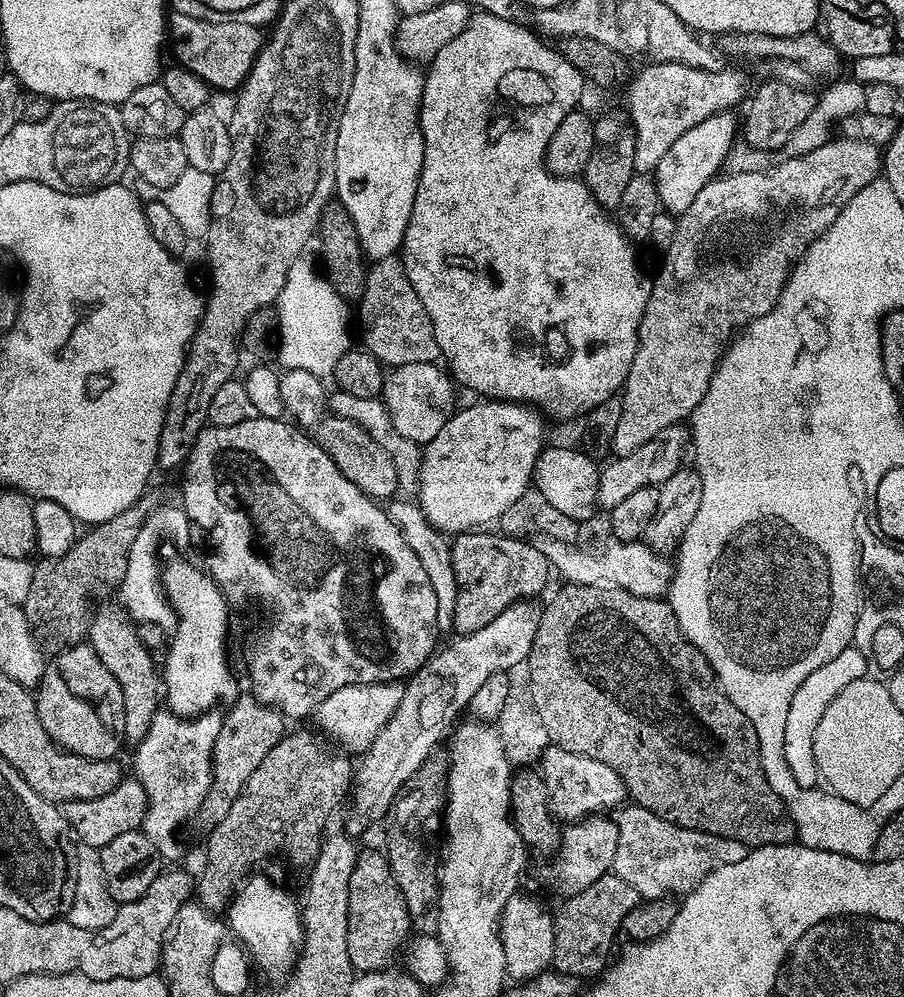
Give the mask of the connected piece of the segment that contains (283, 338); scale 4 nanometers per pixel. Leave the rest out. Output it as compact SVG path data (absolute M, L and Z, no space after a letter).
M308 258L298 259L290 266L290 274L286 274L286 286L282 286L278 301L278 360L284 368L308 370L328 378L335 373L338 358L353 347L352 332L348 329L349 305L313 264Z

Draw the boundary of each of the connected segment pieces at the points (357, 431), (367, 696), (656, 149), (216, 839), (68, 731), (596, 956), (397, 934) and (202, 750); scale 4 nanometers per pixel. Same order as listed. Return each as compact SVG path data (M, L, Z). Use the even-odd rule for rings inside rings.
M328 414L316 425L314 439L322 446L322 450L326 450L326 454L330 454L334 466L338 466L338 470L342 470L342 474L350 478L354 486L358 486L358 490L362 490L377 502L387 501L397 495L398 474L394 474L390 454L386 454L386 450L382 450L382 446L378 446L378 442L374 442L374 438L366 434L366 430L362 430L362 426L346 418Z
M393 682L390 684L351 684L342 686L342 690L334 690L326 702L317 706L314 713L315 727L329 741L337 740L339 747L345 753L362 754L378 738L382 726L390 722L394 710L398 710L398 702L402 702L404 684Z
M648 62L643 66L645 68L637 76L635 73L631 77L626 88L626 111L631 116L636 131L634 166L640 174L655 173L658 162L662 162L666 155L666 150L670 150L670 146L674 146L674 142L686 130L705 122L711 115L735 109L735 104L739 105L750 92L747 78L728 66L721 67L718 72L707 72L685 64Z
M289 731L283 736L274 750L270 750L270 754L262 758L262 766L258 766L254 774L250 774L246 786L242 786L242 794L234 798L234 806L230 806L226 818L222 818L222 822L218 822L218 826L207 833L208 857L204 860L200 881L197 884L195 881L194 884L194 896L201 908L213 914L223 913L235 896L236 889L253 871L252 864L267 856L285 856L294 867L304 869L316 861L316 856L320 853L320 842L324 839L324 827L337 815L336 807L343 800L345 803L353 785L354 764L353 761L348 761L351 759L343 751L328 752L329 745L325 737L312 732Z
M85 642L67 648L64 652L55 653L44 665L44 677L40 679L35 689L36 709L38 718L50 734L50 738L66 752L73 752L86 758L98 758L99 760L111 760L117 755L120 744L124 740L124 707L122 706L122 686L106 666L102 666L102 658L94 654L92 645Z
M609 874L598 878L591 886L586 886L582 894L574 894L563 901L560 909L554 912L554 950L551 967L562 974L570 974L581 978L596 978L607 969L610 963L608 955L612 952L612 943L616 940L616 932L621 931L626 914L634 910L641 903L642 897L636 893L634 886L626 886L622 878Z
M361 851L354 862L354 874L350 874L346 946L350 950L353 969L360 974L391 969L392 959L399 952L401 955L410 939L412 924L414 917L408 913L406 898L398 886L387 855L383 851Z
M158 710L150 722L150 730L142 739L135 741L136 753L132 756L132 768L135 779L146 790L148 809L144 815L142 825L143 832L148 835L150 842L158 846L161 857L165 861L176 860L180 856L180 840L176 837L176 831L189 819L195 817L200 803L208 793L208 787L212 781L212 755L214 754L214 742L218 739L218 730L222 730L223 715L219 711L203 712L201 716L176 716L167 710Z

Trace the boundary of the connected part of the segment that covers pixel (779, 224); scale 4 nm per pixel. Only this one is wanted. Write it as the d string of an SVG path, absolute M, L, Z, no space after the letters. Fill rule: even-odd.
M830 138L822 146L818 146L812 152L802 152L799 154L794 154L790 156L790 160L784 160L781 164L776 164L771 168L771 166L765 167L763 170L753 170L748 172L740 171L729 171L729 176L724 176L725 174L717 175L715 179L712 179L708 185L704 186L702 190L699 191L698 196L691 203L690 208L684 213L678 216L676 221L676 229L674 230L674 242L670 242L670 246L663 253L664 261L660 264L660 273L654 276L652 280L652 289L650 290L650 298L646 302L646 310L642 314L642 322L640 323L640 333L638 334L638 346L636 347L636 353L634 354L634 362L630 362L630 374L626 378L622 389L621 400L621 418L618 421L618 428L614 431L614 436L612 438L611 451L615 453L616 456L625 456L626 454L634 454L634 450L638 450L638 446L646 446L646 442L650 442L658 434L662 434L670 426L675 424L684 424L685 421L691 417L692 411L698 406L698 402L702 402L702 398L706 394L706 390L710 386L710 378L714 374L717 364L720 363L721 356L724 355L724 349L732 343L734 337L737 335L738 330L743 329L746 325L750 323L751 320L757 320L762 318L766 314L772 312L772 307L778 302L778 298L782 294L784 289L784 283L788 280L789 274L792 272L793 268L796 267L796 261L803 256L805 250L811 246L811 244L823 234L823 232L835 222L841 208L844 208L850 202L850 198L854 198L854 194L858 194L858 190L862 190L866 186L870 186L870 182L874 182L878 179L882 172L882 152L877 145L866 142L865 140L846 140L843 138Z

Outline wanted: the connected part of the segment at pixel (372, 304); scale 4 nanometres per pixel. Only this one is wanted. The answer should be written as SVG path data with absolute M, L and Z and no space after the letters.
M399 255L375 261L364 277L364 293L358 302L360 328L364 331L363 347L371 356L389 369L410 366L410 362L437 363L441 359L440 347L434 338L434 326L422 298L410 286L410 278Z

